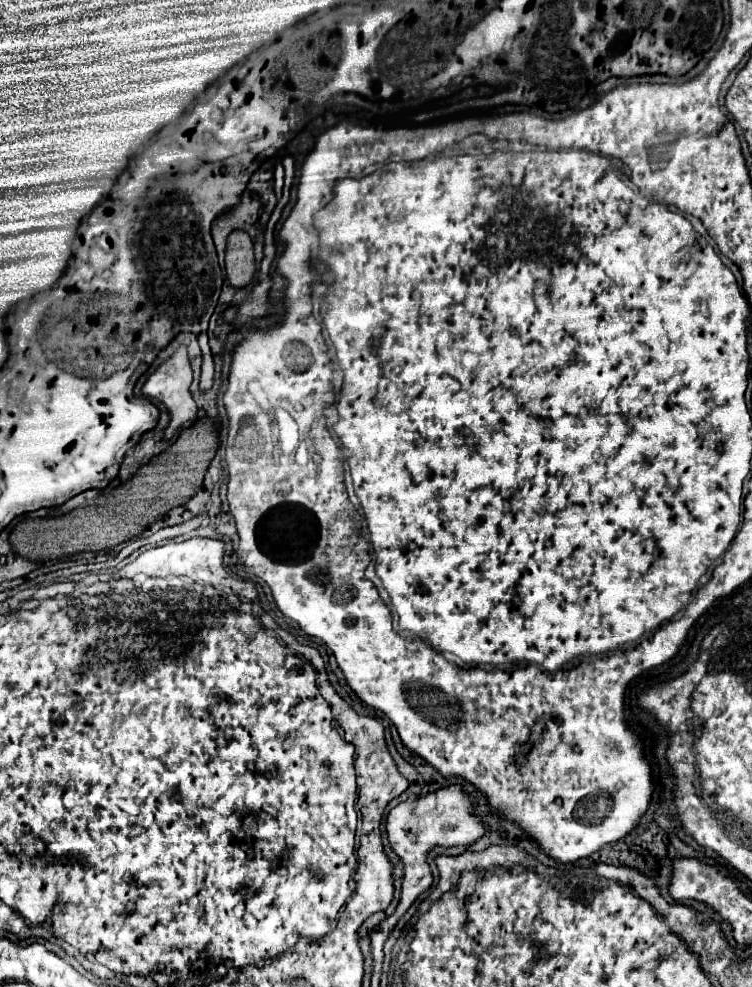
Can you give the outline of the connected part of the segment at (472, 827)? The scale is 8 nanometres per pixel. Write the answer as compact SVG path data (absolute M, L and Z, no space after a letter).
M449 786L441 788L437 792L431 792L427 796L421 796L417 800L405 800L397 804L389 816L387 816L387 838L391 844L391 850L399 856L403 862L403 882L401 882L401 902L395 908L395 912L385 918L375 932L371 932L371 952L375 962L383 962L383 944L389 938L391 930L399 922L399 918L409 910L409 906L415 902L415 898L429 890L433 876L431 868L427 864L427 852L433 846L469 846L473 844L481 834L487 832L485 824L473 816L473 804L469 802L469 796L461 790L461 786Z

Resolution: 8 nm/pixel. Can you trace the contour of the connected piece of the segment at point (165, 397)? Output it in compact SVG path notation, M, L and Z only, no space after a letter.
M179 346L175 356L169 358L155 374L151 374L143 386L143 394L163 402L171 414L165 440L171 440L179 426L187 420L193 420L197 414L197 404L189 392L191 380L193 372L189 366L187 348Z

